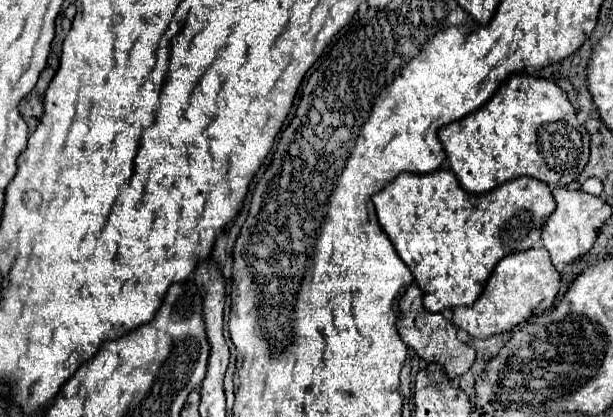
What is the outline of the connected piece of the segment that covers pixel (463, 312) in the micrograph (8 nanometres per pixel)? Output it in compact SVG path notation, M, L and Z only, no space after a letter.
M545 248L509 254L495 266L483 294L477 298L473 306L453 308L453 324L463 328L473 338L489 338L507 332L517 324L525 322L529 316L533 316L539 306L541 312L549 310L559 292L559 284L561 276L551 264L549 252L545 252Z

